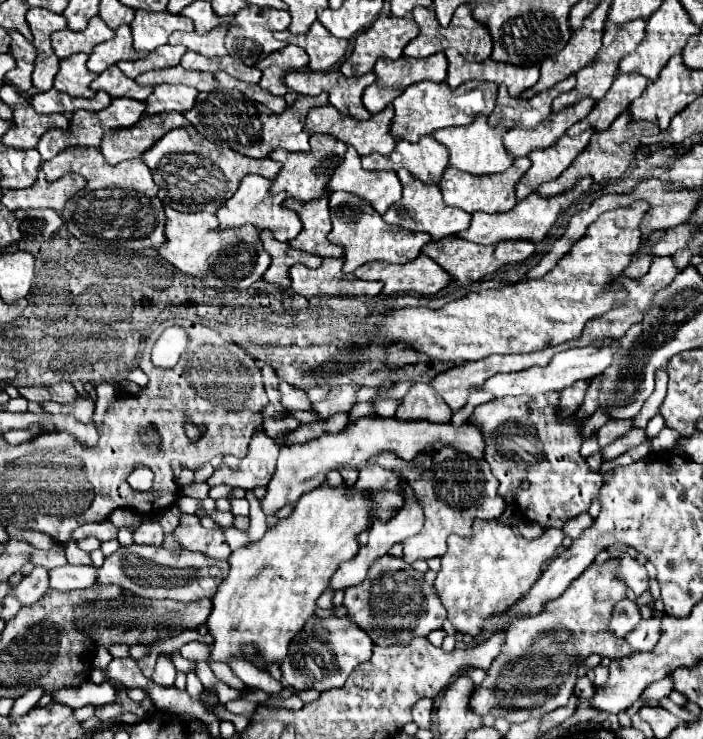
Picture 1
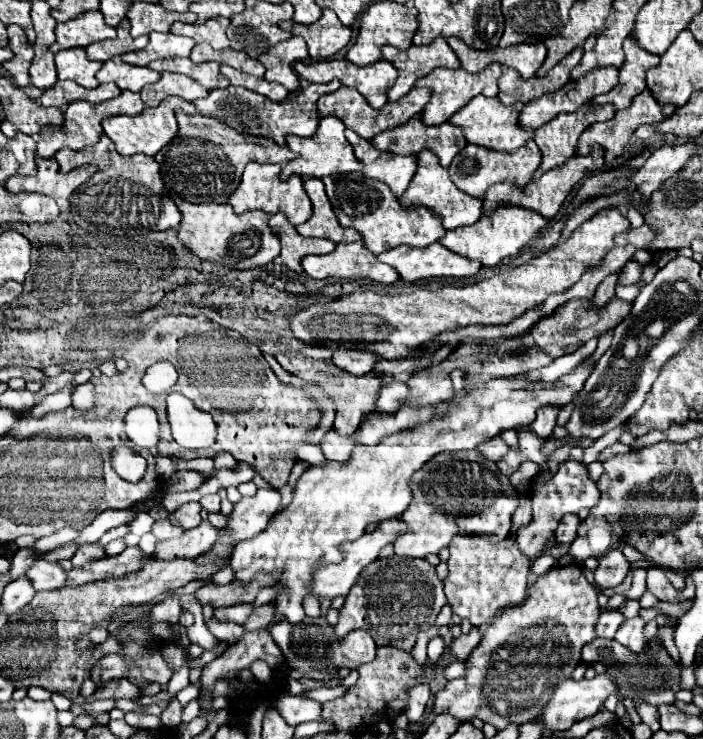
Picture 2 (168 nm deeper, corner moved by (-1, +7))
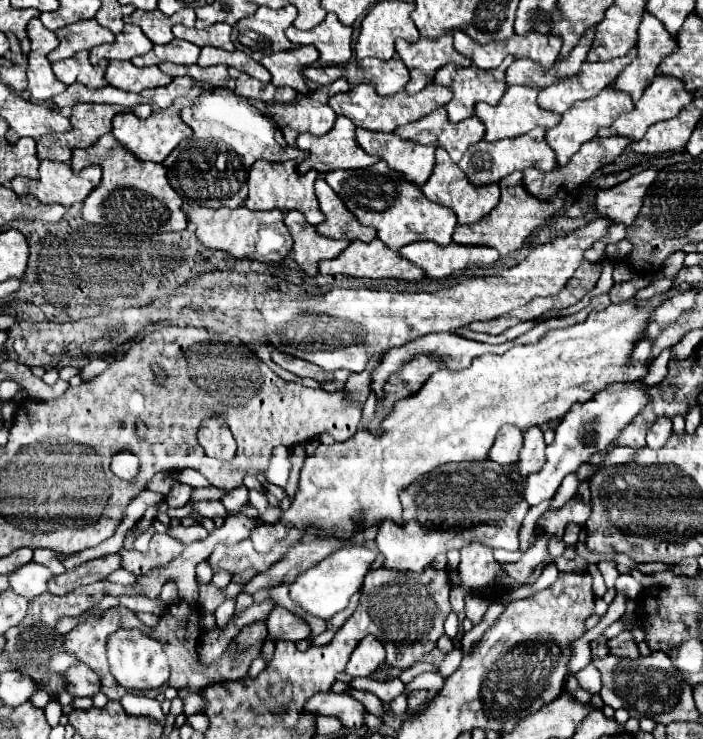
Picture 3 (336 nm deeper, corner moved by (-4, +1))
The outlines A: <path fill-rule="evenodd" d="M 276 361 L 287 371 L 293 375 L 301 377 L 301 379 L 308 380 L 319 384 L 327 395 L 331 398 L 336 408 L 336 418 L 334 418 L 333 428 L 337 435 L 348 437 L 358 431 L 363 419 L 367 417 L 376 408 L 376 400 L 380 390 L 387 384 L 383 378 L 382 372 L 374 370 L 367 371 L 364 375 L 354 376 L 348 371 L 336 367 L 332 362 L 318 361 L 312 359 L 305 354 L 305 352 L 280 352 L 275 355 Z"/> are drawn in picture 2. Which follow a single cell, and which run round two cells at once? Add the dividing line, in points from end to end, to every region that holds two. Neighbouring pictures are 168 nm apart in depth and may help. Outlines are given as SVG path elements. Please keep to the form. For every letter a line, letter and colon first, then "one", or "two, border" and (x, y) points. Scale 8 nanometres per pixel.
A: one

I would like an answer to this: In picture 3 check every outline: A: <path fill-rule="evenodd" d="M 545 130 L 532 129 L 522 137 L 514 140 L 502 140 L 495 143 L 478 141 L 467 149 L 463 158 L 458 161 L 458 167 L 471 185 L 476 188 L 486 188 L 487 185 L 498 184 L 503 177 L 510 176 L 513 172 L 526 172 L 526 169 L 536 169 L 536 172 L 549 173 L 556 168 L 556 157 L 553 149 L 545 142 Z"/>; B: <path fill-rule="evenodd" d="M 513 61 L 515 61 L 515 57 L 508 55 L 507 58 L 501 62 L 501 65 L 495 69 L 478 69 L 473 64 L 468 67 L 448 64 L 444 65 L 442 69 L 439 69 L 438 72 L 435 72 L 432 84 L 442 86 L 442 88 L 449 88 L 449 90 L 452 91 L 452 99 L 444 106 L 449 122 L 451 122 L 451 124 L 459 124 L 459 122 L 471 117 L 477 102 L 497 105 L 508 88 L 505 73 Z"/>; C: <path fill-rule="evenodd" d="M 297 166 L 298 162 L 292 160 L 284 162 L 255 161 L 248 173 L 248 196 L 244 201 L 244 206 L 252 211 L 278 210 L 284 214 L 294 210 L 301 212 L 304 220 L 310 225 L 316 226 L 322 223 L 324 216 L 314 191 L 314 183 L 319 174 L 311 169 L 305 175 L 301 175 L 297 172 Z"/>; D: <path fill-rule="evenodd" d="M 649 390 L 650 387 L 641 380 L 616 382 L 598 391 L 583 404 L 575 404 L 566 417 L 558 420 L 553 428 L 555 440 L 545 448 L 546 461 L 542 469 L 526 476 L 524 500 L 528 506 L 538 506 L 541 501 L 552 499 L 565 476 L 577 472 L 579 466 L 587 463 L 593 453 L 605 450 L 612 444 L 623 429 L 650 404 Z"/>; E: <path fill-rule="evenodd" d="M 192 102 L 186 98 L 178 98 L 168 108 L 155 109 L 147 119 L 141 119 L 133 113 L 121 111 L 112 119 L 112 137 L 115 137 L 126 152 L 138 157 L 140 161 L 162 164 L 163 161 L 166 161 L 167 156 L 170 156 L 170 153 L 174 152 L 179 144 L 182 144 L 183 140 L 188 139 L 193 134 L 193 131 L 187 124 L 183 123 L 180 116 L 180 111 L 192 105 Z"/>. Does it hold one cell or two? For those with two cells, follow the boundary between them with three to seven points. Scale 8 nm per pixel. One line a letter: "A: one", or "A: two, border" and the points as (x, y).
A: one
B: one
C: one
D: one
E: one

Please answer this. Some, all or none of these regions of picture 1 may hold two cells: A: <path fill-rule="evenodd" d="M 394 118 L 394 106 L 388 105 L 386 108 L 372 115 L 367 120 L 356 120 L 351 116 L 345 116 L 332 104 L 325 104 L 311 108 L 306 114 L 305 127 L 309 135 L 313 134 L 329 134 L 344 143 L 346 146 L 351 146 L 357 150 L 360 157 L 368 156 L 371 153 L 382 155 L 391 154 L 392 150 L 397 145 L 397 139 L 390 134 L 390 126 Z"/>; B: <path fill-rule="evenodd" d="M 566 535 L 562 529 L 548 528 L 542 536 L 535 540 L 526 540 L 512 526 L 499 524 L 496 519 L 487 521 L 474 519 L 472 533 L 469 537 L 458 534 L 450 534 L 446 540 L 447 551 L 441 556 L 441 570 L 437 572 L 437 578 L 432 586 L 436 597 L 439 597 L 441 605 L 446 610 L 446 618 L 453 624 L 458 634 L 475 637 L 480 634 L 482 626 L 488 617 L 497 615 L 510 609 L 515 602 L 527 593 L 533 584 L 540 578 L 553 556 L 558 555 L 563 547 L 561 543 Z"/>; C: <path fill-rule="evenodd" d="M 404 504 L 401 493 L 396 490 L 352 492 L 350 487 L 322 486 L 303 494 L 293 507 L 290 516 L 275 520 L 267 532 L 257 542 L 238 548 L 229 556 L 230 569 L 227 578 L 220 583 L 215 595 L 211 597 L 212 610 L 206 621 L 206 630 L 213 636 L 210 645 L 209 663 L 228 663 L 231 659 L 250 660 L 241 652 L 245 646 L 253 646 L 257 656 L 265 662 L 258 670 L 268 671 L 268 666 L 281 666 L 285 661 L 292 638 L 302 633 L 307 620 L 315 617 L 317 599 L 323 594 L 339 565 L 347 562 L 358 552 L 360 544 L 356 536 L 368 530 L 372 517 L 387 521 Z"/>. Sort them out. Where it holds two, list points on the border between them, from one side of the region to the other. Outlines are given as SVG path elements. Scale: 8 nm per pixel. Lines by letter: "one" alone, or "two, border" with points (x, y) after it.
A: one
B: one
C: one

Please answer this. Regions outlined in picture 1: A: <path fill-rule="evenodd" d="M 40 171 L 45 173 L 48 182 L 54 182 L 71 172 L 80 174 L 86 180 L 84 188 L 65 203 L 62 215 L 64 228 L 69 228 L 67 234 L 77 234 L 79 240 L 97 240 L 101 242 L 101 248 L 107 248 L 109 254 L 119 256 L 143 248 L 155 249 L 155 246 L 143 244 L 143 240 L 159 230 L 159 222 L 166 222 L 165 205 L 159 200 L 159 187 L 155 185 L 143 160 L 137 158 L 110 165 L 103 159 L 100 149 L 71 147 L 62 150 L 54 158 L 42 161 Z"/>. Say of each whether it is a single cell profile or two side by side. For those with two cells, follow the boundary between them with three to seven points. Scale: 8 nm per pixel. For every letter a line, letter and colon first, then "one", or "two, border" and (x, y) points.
A: one

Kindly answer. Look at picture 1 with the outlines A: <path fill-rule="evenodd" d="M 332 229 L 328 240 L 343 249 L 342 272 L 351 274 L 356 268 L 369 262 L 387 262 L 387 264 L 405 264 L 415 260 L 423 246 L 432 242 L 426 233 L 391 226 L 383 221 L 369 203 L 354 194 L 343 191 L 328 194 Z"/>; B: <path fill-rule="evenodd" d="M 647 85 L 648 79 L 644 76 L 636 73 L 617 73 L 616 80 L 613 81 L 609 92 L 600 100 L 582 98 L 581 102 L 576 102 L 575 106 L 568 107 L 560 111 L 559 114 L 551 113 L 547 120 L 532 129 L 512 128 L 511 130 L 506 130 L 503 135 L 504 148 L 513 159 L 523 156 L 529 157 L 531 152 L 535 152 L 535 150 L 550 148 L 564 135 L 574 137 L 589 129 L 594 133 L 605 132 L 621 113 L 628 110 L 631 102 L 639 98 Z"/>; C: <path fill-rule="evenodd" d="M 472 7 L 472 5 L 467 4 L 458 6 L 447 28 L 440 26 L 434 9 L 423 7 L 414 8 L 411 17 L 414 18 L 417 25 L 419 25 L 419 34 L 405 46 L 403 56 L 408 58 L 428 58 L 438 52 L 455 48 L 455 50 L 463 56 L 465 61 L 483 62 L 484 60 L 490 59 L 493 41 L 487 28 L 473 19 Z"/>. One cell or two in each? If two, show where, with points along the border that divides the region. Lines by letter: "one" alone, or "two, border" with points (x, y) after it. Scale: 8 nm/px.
A: one
B: two, border (595, 101), (590, 111), (570, 126), (565, 131), (566, 134)
C: one

